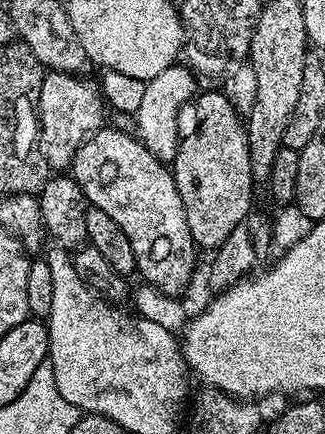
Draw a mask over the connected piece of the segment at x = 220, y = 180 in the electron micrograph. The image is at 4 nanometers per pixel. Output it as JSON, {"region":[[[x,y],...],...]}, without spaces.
{"region":[[[223,91],[201,92],[195,98],[196,126],[185,141],[176,146],[170,172],[184,204],[186,223],[197,246],[215,250],[234,227],[253,212],[252,156],[248,146],[248,130]]]}

